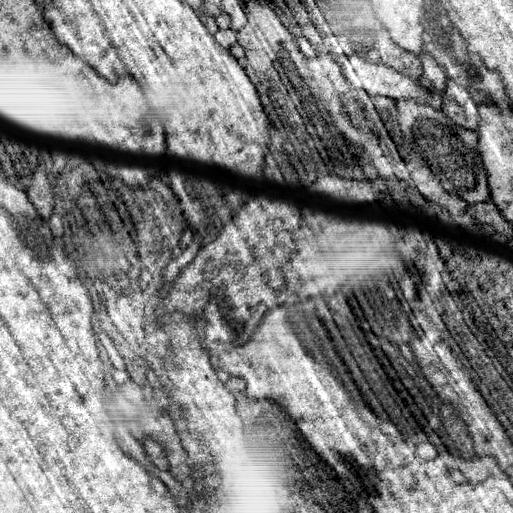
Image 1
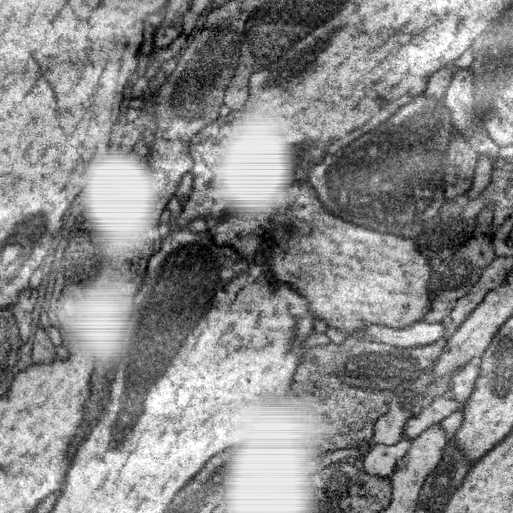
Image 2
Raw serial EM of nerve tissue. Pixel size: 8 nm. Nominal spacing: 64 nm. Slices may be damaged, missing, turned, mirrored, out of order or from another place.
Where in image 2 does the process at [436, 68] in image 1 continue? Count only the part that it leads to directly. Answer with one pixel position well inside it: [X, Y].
[451, 424]

